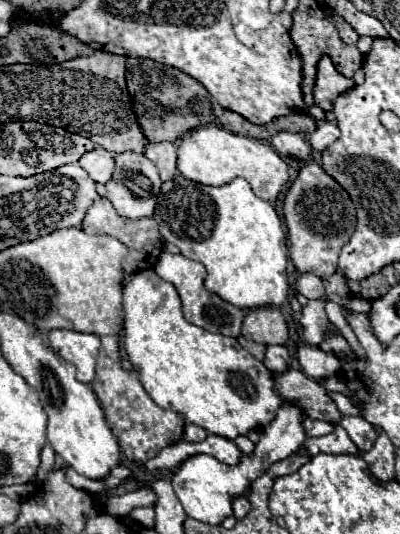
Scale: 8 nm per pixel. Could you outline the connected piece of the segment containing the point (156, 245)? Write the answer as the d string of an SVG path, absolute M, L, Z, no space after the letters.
M98 197L94 201L94 205L86 211L86 217L82 221L82 229L88 235L110 235L110 237L116 237L118 241L122 241L128 247L128 255L122 261L122 269L126 273L138 273L142 269L154 267L158 263L158 257L160 257L162 247L164 247L164 239L158 233L158 223L152 217L148 217L148 219L124 219L124 217L116 215L116 209L112 207L108 197Z

